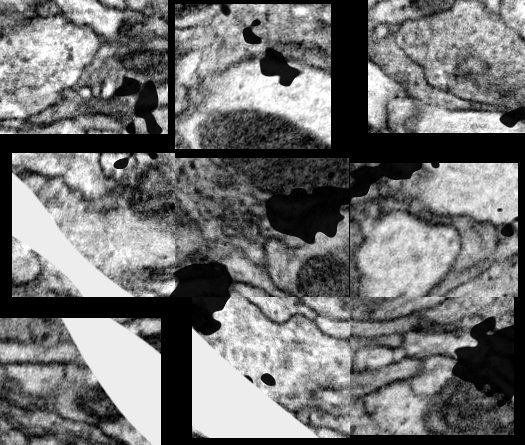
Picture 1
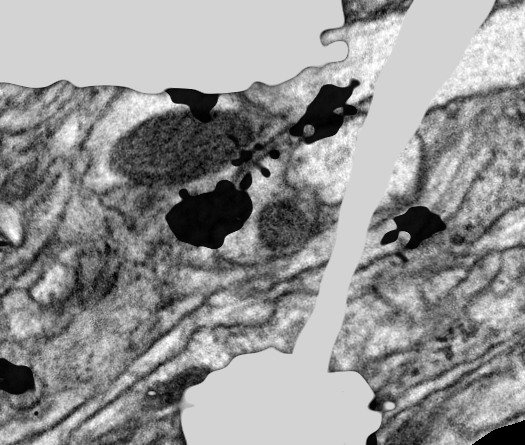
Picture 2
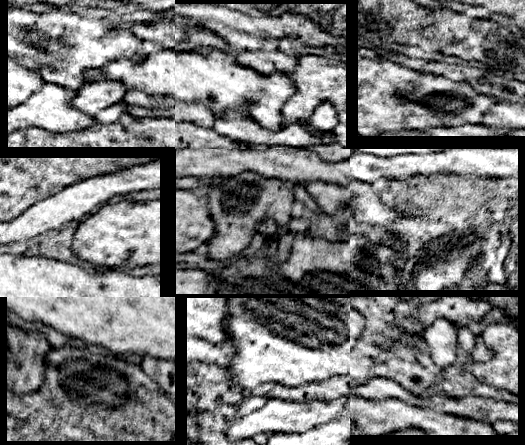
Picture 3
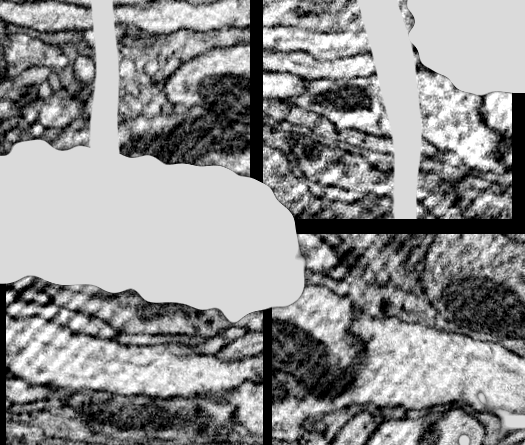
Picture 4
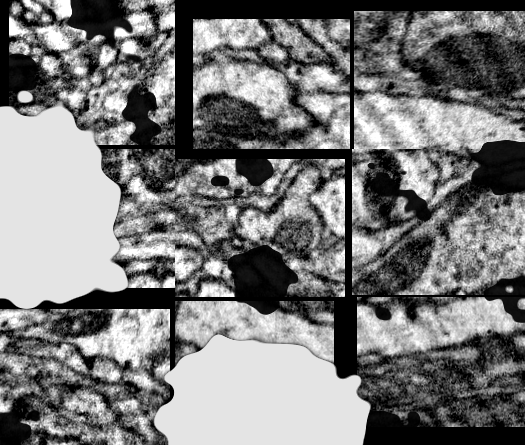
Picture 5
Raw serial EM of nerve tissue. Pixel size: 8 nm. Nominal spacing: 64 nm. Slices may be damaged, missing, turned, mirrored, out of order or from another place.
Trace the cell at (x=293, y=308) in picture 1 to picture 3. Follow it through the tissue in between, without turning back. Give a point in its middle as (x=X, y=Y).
(x=337, y=149)

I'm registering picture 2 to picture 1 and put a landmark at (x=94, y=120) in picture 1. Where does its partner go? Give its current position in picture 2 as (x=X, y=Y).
(x=29, y=274)

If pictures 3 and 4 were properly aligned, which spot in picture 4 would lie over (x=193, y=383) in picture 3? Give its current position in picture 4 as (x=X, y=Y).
(x=399, y=303)

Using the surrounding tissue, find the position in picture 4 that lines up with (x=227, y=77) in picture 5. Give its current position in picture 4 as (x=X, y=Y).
(x=231, y=58)

